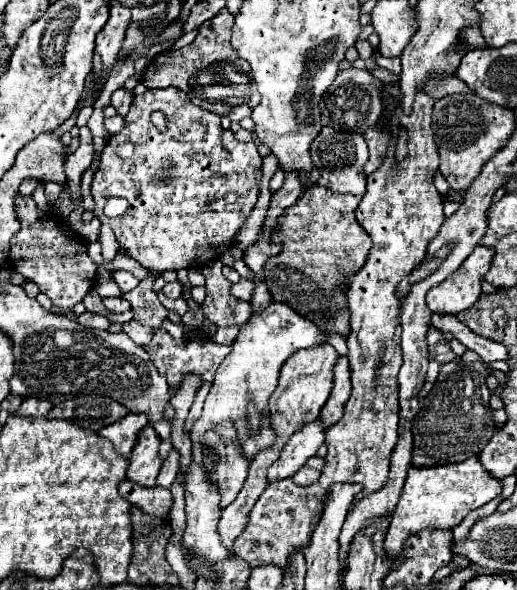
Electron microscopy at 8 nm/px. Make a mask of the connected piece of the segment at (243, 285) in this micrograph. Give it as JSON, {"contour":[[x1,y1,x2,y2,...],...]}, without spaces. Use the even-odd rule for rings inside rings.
{"contour":[[241,278,239,284,233,284,231,292,233,292,233,296,237,296,237,298,241,298,241,300,251,300,251,296,253,296,253,288,255,288,255,284,253,284,251,280]]}

